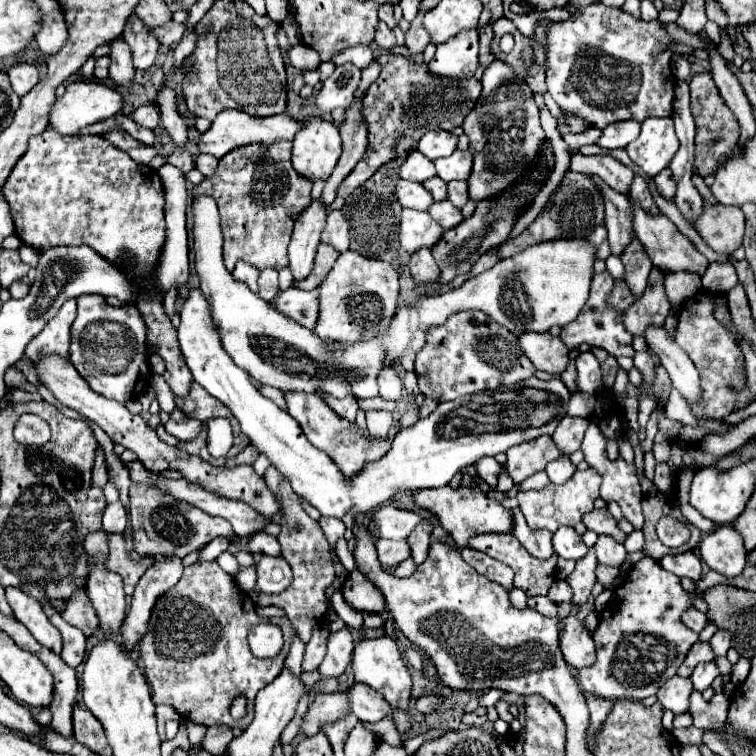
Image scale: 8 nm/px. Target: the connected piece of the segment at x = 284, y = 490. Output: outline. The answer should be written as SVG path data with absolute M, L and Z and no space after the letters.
M268 467L264 481L280 503L280 513L282 513L280 527L282 529L280 529L280 535L278 535L278 543L282 547L282 557L290 563L290 567L294 571L294 579L292 579L290 587L282 593L276 593L276 595L260 593L256 605L260 605L260 607L266 607L266 605L282 607L286 611L286 617L294 625L296 633L300 635L300 639L304 643L308 643L312 629L324 621L324 615L326 615L324 591L330 587L330 583L334 579L334 569L332 569L332 561L330 561L330 553L328 553L328 541L326 541L318 521L314 521L302 509L298 495L292 491L290 483L286 483L286 477L282 473L274 471L274 467Z

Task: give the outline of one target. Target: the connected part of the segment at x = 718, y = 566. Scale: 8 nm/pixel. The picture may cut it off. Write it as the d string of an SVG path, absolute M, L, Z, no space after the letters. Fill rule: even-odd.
M722 525L702 539L700 557L720 575L736 577L746 563L742 537L738 537L730 525Z

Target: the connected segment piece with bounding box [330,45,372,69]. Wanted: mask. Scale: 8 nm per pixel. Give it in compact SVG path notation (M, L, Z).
M358 45L354 47L354 51L340 51L340 53L334 53L332 63L354 63L358 65L360 69L364 69L370 61L372 61L372 49L368 45Z

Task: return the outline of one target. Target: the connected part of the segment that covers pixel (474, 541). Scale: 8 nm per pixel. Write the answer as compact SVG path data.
M482 533L482 535L476 535L468 541L468 547L470 549L476 549L476 551L482 551L502 563L506 563L508 567L512 567L514 571L514 587L520 587L528 597L532 595L544 595L544 585L552 585L554 577L556 577L556 563L558 563L558 555L552 555L550 559L538 559L534 555L530 555L522 543L518 539L514 539L514 535L510 533Z

